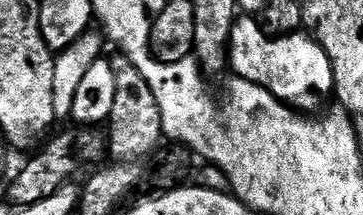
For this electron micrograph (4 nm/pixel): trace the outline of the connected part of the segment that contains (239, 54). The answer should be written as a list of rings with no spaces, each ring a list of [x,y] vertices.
[[[247,18],[243,24],[243,32],[239,31],[232,31],[229,41],[229,68],[234,75],[269,90],[269,94],[273,94],[284,104],[303,114],[314,113],[314,108],[322,109],[328,103],[327,95],[330,97],[335,90],[335,74],[331,59],[325,54],[325,50],[314,35],[300,30],[289,32],[285,36],[268,36],[260,30],[259,21],[255,18]]]

